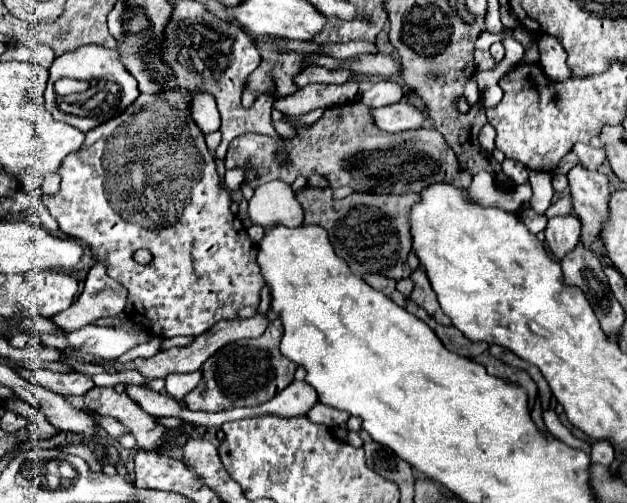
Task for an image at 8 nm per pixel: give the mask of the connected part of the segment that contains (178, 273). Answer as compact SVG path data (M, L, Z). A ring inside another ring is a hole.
M167 88L167 92L159 92L155 96L141 94L135 100L135 104L131 108L127 108L127 112L121 112L119 116L113 116L111 120L105 120L103 124L99 124L99 128L85 132L83 148L79 148L79 152L71 152L71 156L65 156L63 164L59 166L59 176L61 176L59 192L53 196L43 194L41 200L49 208L51 216L59 222L59 228L65 234L87 244L95 252L95 260L107 260L109 276L113 280L117 280L119 284L123 284L129 292L125 316L131 322L145 326L153 336L159 336L159 338L171 338L171 336L193 336L195 338L195 336L207 332L207 328L211 328L217 320L237 318L237 314L243 306L257 306L259 304L259 292L265 286L265 280L263 280L263 276L259 272L259 264L257 264L257 244L249 238L243 222L235 214L231 214L231 210L229 210L231 196L219 184L213 154L209 152L209 148L205 144L205 134L199 130L195 120L191 120L191 94L187 90ZM139 248L151 250L151 254L153 254L151 264L141 266L133 260L133 254Z

